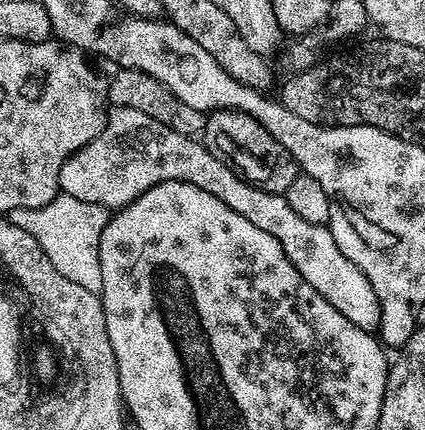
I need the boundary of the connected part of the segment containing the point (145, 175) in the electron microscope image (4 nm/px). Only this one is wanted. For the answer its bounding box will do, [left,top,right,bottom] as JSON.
[59,108,381,333]

